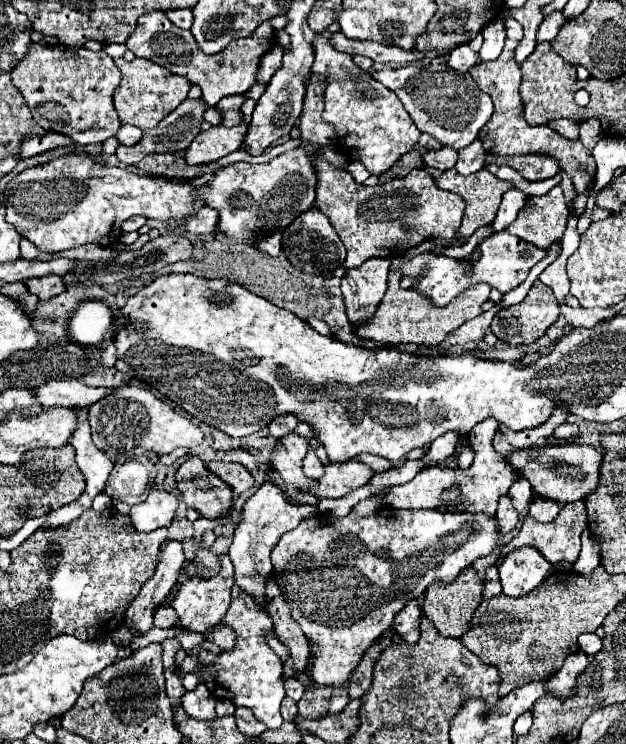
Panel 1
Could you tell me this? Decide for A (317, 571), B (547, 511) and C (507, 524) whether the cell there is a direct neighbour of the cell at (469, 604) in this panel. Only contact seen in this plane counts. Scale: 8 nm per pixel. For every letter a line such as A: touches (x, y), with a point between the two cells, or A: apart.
A: touches (447, 582)
B: apart
C: apart

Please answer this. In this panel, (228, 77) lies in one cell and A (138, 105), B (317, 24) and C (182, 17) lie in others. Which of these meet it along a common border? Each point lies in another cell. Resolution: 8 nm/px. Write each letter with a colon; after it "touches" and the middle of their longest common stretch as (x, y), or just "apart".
A: touches (165, 68)
B: apart
C: touches (175, 24)

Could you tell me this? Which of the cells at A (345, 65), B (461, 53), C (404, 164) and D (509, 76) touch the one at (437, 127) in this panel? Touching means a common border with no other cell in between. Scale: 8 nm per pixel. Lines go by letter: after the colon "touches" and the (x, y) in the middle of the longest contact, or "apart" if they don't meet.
A: touches (399, 99)
B: touches (453, 68)
C: apart
D: touches (488, 96)

